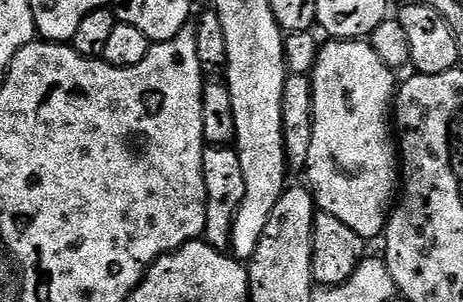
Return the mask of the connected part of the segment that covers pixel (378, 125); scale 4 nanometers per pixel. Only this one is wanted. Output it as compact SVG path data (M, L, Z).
M330 40L327 43L327 46L325 43L319 49L318 59L312 71L314 84L314 131L312 132L312 148L308 152L308 164L304 171L304 177L307 178L305 181L316 199L317 209L321 213L331 214L340 220L344 220L344 224L348 224L348 228L352 228L352 232L356 232L362 238L367 240L373 240L373 238L381 239L386 228L386 221L390 219L392 203L400 190L400 155L396 145L396 134L392 129L392 107L396 97L396 74L395 71L386 67L384 60L380 60L380 56L376 56L376 52L370 47L369 41Z

